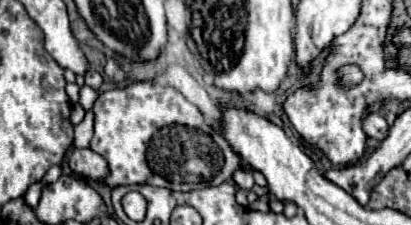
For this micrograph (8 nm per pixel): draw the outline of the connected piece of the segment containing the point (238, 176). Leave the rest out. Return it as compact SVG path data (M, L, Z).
M244 169L236 170L232 176L232 179L240 188L246 190L251 190L255 184L252 173Z

